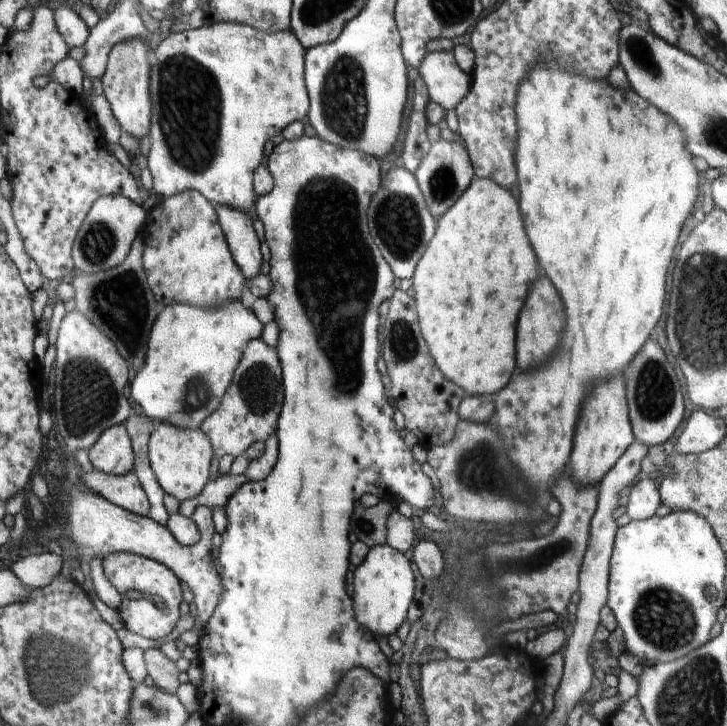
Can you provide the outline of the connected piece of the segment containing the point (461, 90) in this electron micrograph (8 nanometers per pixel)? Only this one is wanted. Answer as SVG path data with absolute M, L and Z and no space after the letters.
M429 52L418 66L420 78L428 89L430 101L445 112L455 110L470 92L471 76L462 72L450 52Z

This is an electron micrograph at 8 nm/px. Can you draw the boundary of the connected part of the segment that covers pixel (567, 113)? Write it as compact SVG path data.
M542 62L542 64L536 64L526 74L526 78L522 78L522 82L518 84L514 114L516 114L516 122L518 123L515 161L518 190L520 190L520 212L522 212L522 220L524 220L532 250L536 252L538 264L544 268L544 272L548 274L548 278L552 280L554 288L558 290L558 294L562 298L564 312L566 312L566 326L564 326L564 334L562 334L562 346L558 346L558 354L554 354L550 364L546 364L540 370L514 372L510 382L494 396L494 410L496 410L494 428L498 430L498 434L502 438L506 454L520 468L520 472L534 486L550 488L550 484L554 484L556 478L562 476L566 470L566 462L570 458L570 450L572 450L572 442L574 442L574 430L576 430L576 422L578 422L572 418L578 416L580 398L590 392L594 382L618 376L622 372L622 368L634 358L634 354L638 354L638 350L642 350L644 342L650 338L652 328L658 324L658 320L664 312L664 304L666 304L666 274L668 274L668 266L672 262L674 250L678 246L676 240L680 236L682 224L686 222L686 218L692 212L701 192L698 170L692 164L692 154L686 150L686 134L668 114L664 114L656 106L652 106L632 88L624 89L612 86L607 78L602 78L602 80L582 78L576 74L576 70L562 68L560 64L552 64L552 62Z

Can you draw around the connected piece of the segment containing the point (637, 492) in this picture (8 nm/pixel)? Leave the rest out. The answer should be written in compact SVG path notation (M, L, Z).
M641 479L632 486L630 495L623 502L623 508L631 520L646 520L654 516L660 505L658 488L652 479Z

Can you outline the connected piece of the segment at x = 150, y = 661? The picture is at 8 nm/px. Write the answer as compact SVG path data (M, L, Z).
M148 648L144 651L144 662L154 685L168 694L175 694L180 686L175 661L168 660L159 648Z

